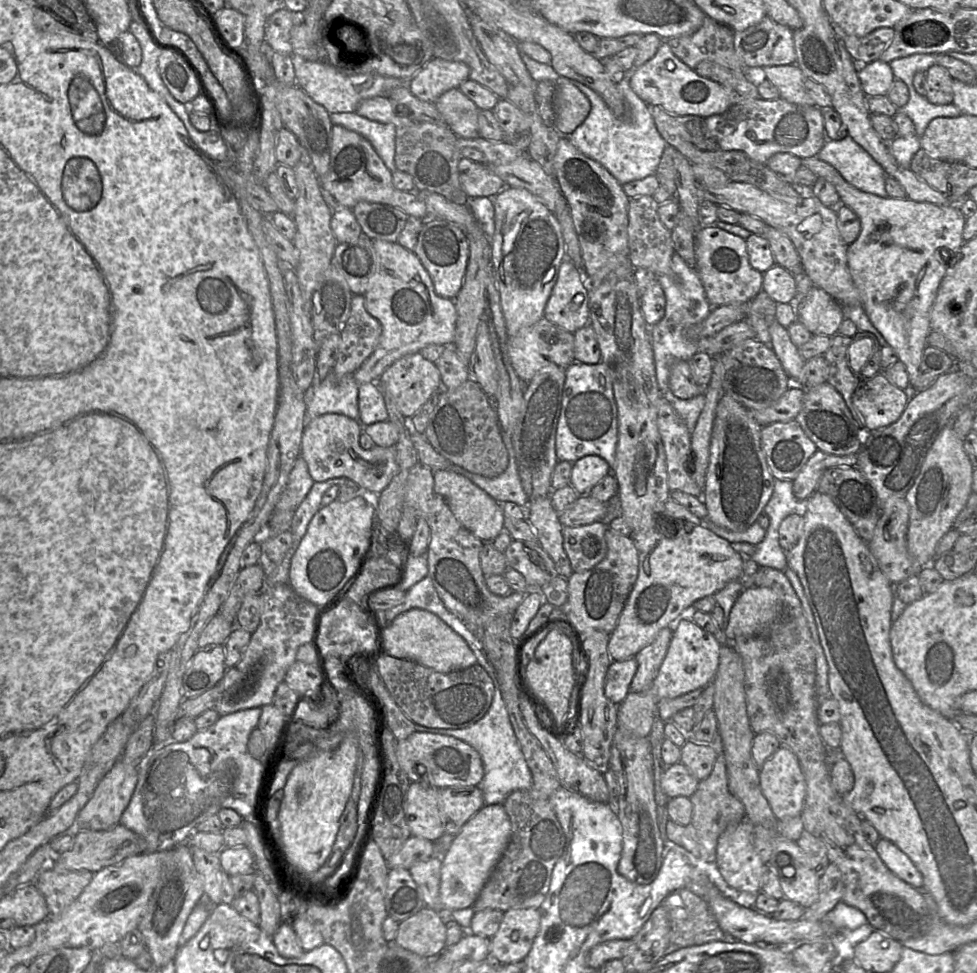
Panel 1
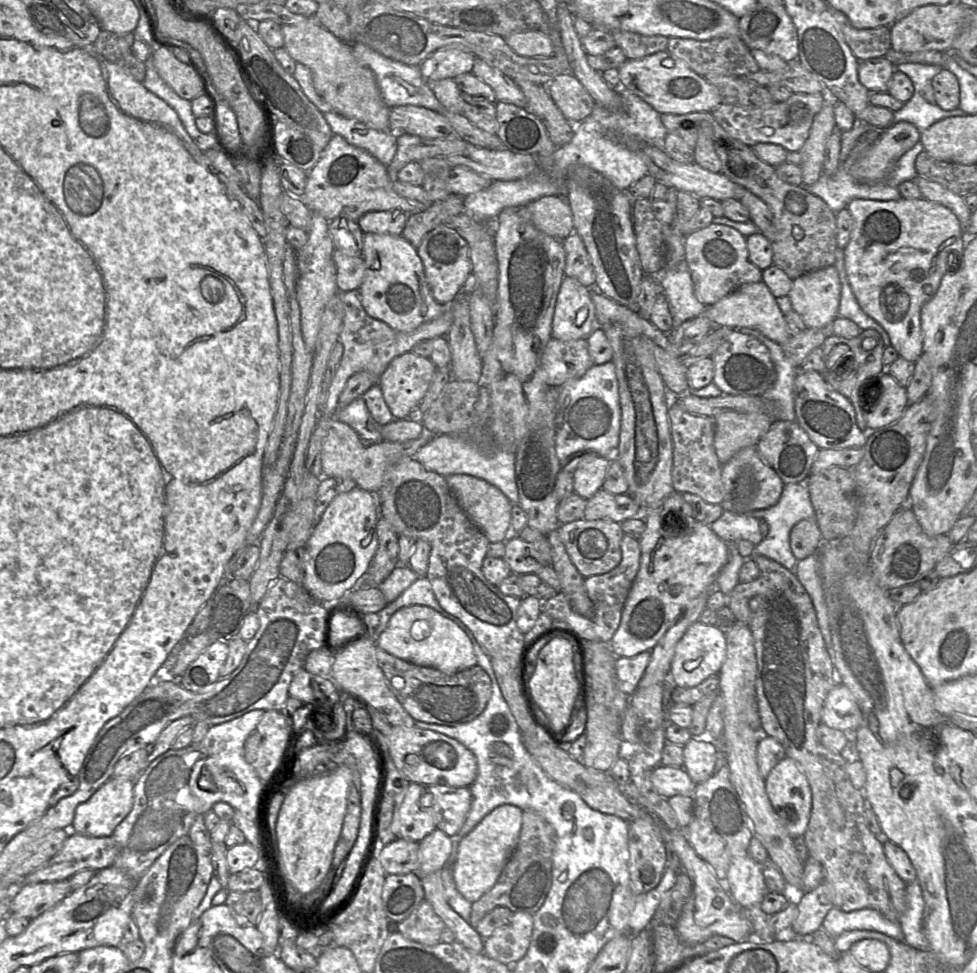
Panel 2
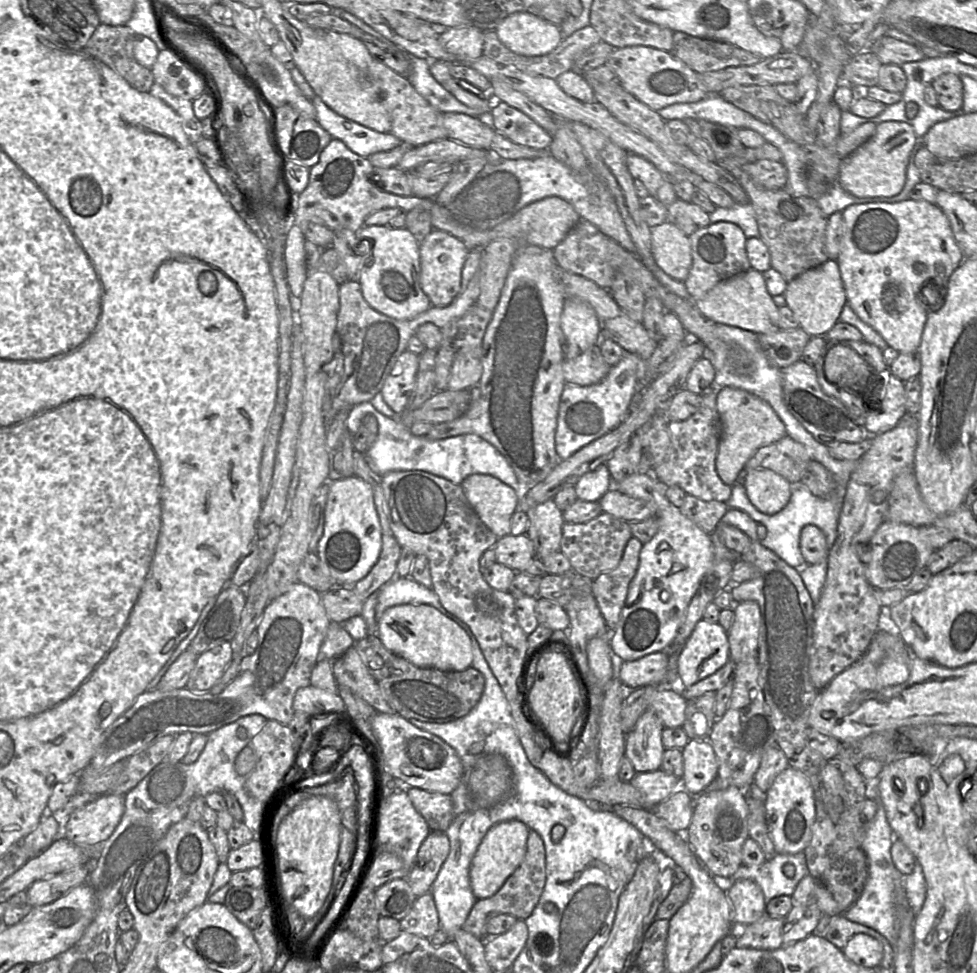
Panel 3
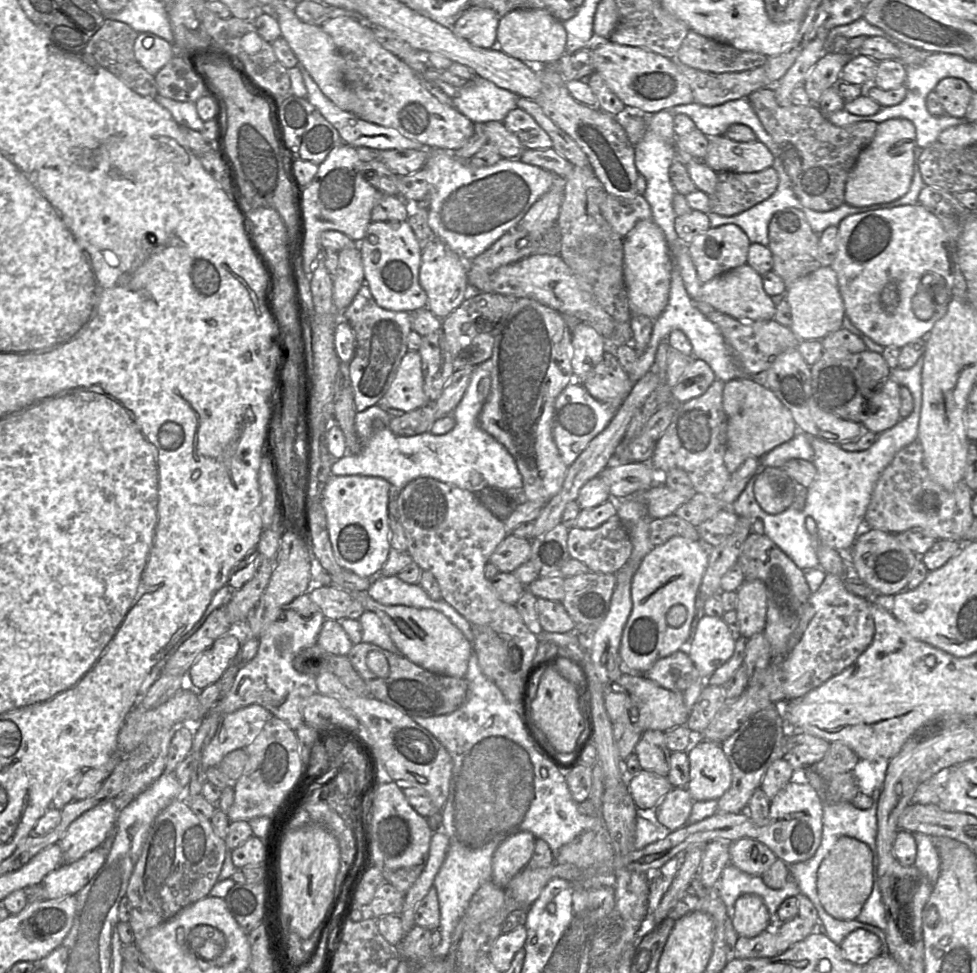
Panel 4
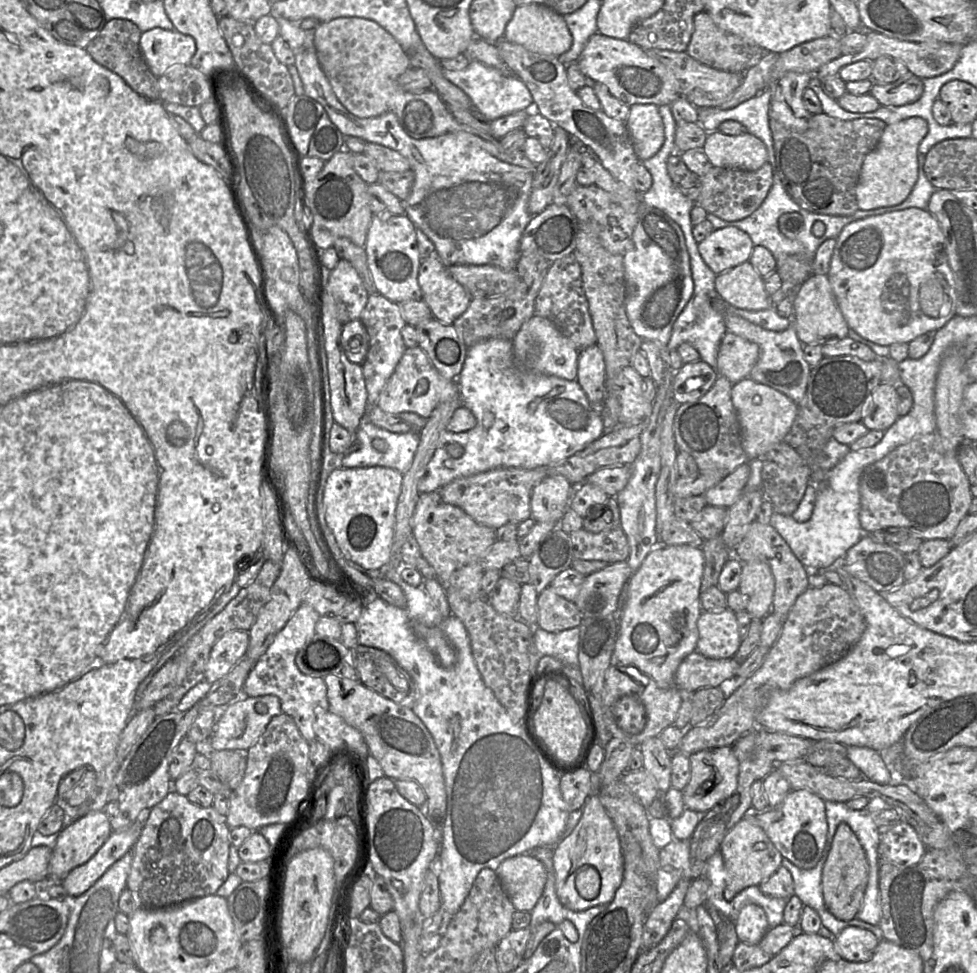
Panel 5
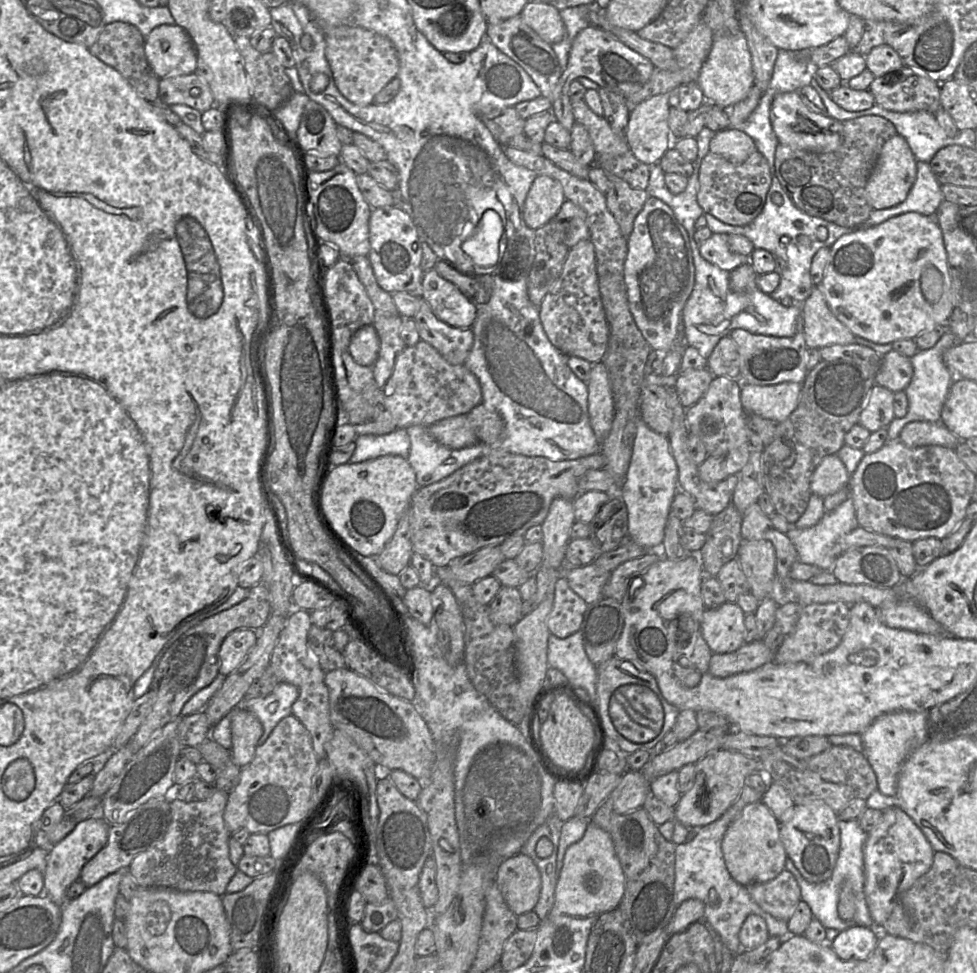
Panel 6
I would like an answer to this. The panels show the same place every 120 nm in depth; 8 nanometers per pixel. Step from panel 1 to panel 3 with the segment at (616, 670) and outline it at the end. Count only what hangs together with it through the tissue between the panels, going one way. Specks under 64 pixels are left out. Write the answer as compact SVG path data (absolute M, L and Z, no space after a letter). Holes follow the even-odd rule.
M660 651L638 660L624 661L621 664L619 678L629 689L663 684L667 674L668 659L667 651Z

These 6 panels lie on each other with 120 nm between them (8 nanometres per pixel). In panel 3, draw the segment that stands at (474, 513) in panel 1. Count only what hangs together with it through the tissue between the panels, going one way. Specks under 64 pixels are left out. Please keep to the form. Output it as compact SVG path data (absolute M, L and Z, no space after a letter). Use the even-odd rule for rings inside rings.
M472 474L460 483L466 499L498 539L511 533L511 518L518 510L518 494L489 474Z

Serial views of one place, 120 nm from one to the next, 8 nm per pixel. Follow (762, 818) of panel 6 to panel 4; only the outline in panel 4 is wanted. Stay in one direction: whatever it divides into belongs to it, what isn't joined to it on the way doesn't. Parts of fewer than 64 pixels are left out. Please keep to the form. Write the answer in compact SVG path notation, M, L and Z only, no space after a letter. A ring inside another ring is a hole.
M743 837L729 847L730 864L751 875L762 876L778 859L774 852L762 842Z

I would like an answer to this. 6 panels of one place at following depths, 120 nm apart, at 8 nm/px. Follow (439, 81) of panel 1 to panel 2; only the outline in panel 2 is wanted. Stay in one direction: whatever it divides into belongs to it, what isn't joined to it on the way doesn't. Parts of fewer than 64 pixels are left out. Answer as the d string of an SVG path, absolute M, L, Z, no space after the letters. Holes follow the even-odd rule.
M443 48L428 56L420 64L420 71L428 83L445 78L453 79L472 72L475 58L474 54L466 49Z

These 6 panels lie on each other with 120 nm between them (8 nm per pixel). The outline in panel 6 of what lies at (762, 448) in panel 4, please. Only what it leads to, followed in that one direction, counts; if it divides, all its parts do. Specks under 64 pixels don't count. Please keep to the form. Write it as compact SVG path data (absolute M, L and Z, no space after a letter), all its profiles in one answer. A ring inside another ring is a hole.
M786 381L773 385L742 383L741 403L746 413L754 413L776 423L783 422L799 403L802 383Z

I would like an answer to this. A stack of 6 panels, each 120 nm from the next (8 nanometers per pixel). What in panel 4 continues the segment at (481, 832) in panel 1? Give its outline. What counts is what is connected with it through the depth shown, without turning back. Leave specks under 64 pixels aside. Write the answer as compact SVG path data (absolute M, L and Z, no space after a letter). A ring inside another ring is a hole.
M519 832L504 840L492 858L491 881L504 889L510 880L529 863L536 837L530 832Z

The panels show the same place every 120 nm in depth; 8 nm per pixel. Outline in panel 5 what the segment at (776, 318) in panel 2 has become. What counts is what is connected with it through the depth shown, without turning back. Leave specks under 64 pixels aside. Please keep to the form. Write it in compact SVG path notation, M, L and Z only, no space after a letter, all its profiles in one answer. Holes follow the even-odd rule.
M746 261L718 274L715 289L723 304L759 311L773 306L763 280L764 277L761 277L752 264Z

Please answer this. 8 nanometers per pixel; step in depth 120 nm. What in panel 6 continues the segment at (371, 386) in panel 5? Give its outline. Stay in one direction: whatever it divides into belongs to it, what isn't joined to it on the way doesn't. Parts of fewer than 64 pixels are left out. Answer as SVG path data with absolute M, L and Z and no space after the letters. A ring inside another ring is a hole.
M375 310L373 327L379 337L379 352L372 365L373 380L382 388L390 377L398 355L406 347L400 337L400 327L403 321L401 315L385 314Z

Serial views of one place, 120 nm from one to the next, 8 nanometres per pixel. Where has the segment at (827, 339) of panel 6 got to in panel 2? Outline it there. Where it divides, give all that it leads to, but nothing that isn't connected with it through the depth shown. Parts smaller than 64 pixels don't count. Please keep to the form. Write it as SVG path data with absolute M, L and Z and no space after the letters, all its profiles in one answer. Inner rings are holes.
M829 266L813 272L806 273L795 279L788 294L792 310L800 315L807 329L830 330L832 322L838 317L841 297L841 282L835 266Z

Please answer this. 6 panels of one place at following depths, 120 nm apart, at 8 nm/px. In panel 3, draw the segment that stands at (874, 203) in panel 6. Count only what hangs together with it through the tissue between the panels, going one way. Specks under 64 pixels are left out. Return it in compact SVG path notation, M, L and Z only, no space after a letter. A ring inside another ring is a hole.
M906 122L878 124L872 138L842 161L839 175L842 188L858 198L898 195L905 185L909 158L918 140L913 127Z

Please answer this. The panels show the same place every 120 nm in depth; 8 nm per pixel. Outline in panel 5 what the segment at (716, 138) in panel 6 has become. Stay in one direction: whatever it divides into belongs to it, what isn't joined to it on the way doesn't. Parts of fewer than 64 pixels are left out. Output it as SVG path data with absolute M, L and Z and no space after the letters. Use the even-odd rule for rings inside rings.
M708 132L703 152L712 166L721 168L756 171L768 161L765 144L748 132L740 135Z

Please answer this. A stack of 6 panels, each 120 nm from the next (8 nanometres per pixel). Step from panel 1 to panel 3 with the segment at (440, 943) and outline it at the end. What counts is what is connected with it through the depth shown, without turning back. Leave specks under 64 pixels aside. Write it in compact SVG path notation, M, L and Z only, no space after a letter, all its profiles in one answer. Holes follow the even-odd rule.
M430 892L417 897L410 912L400 920L401 931L429 939L440 929L438 912Z

